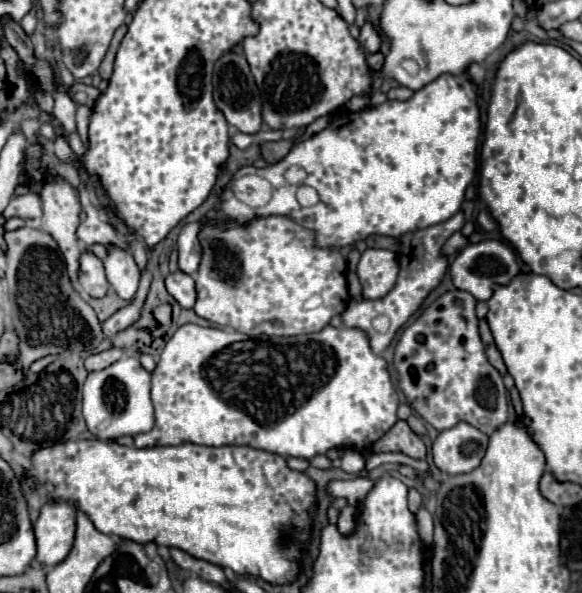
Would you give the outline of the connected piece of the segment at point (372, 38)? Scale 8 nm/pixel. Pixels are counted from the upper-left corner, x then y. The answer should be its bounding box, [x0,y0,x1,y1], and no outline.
[360,17,382,53]

